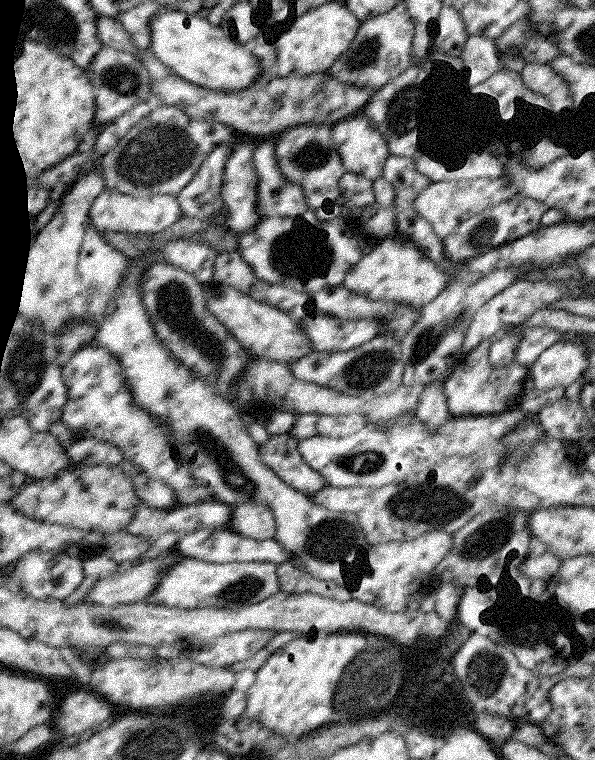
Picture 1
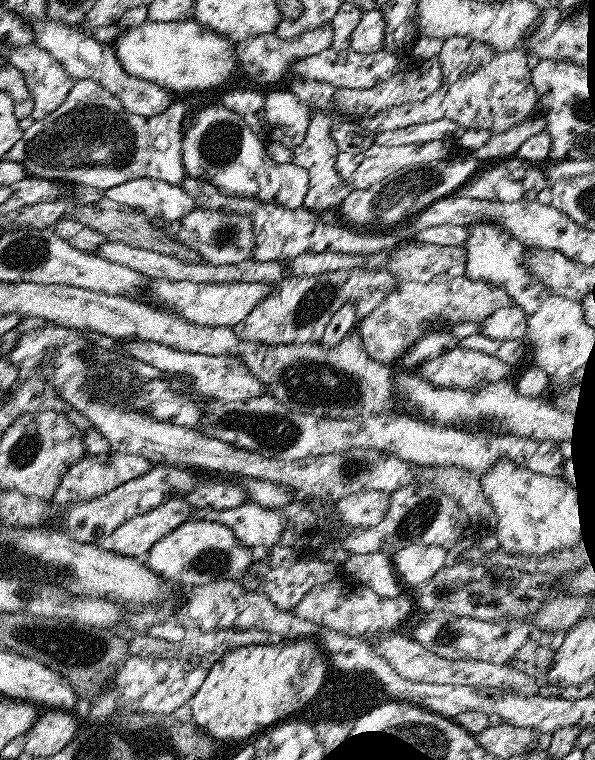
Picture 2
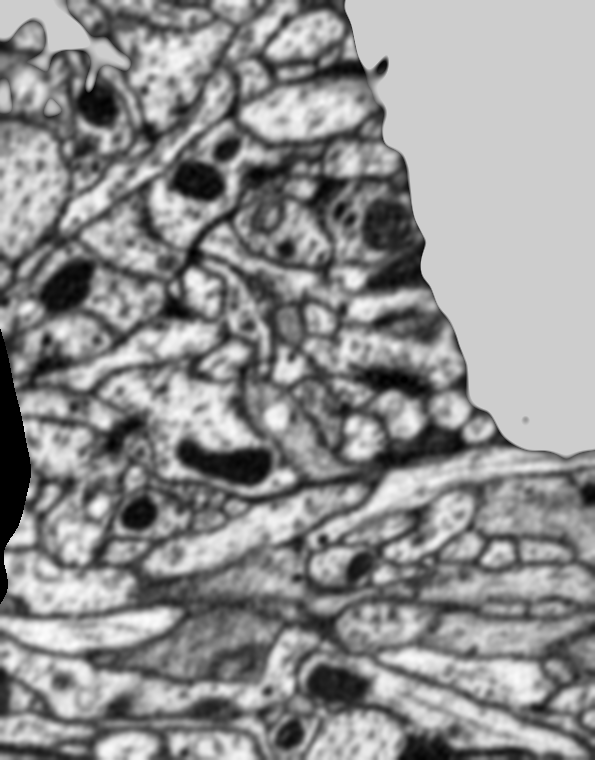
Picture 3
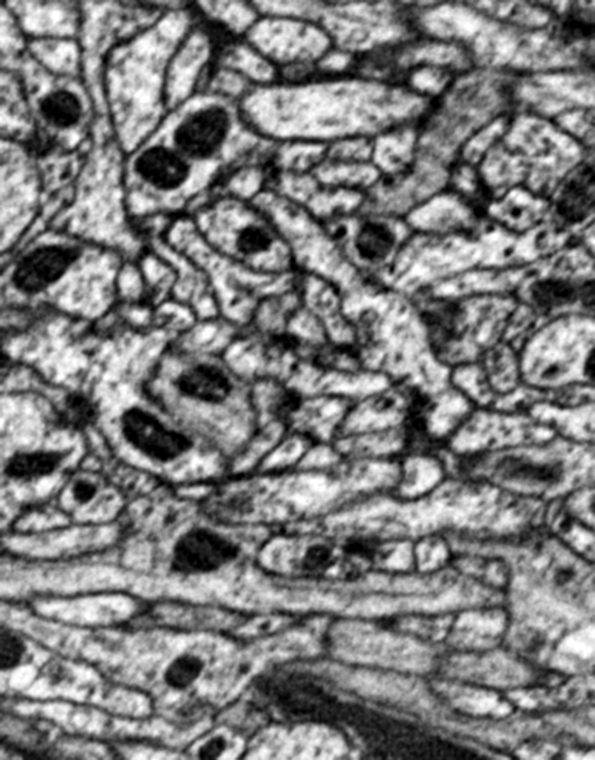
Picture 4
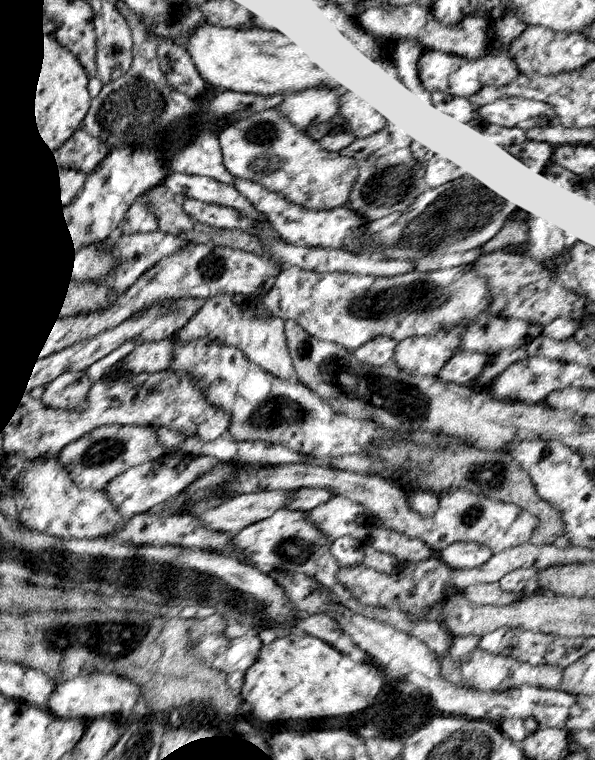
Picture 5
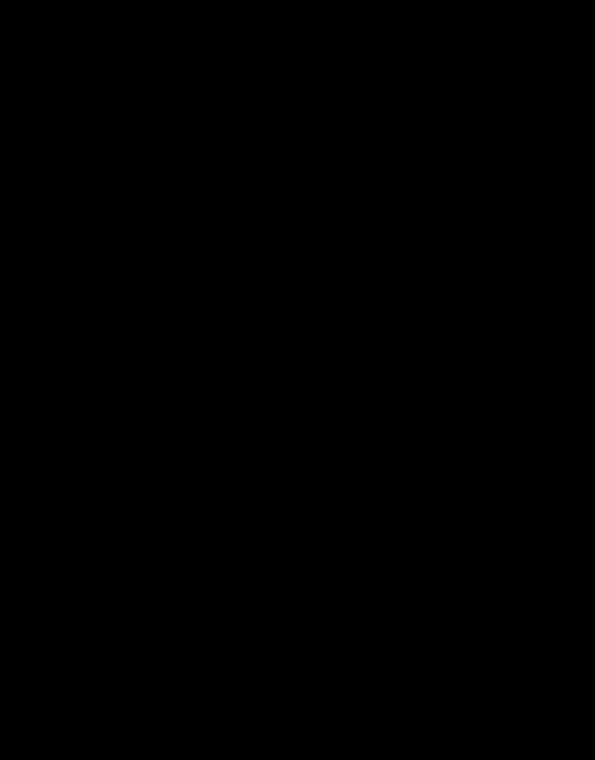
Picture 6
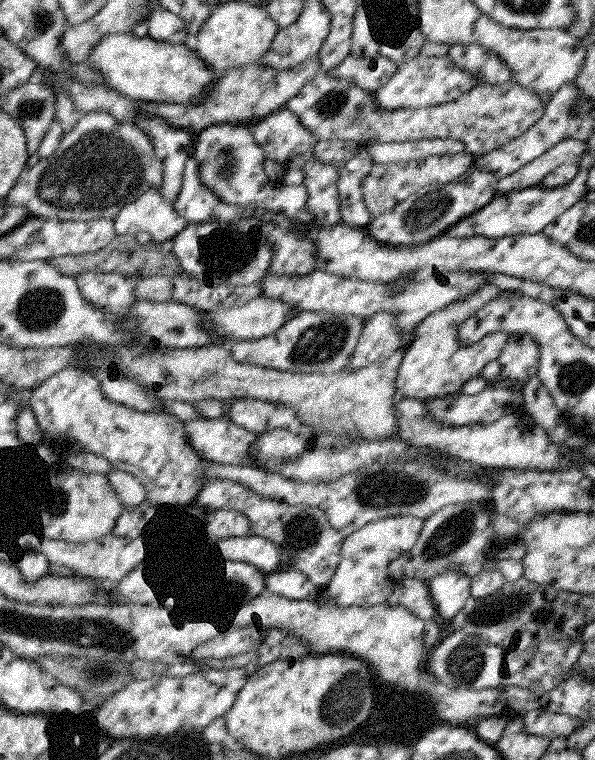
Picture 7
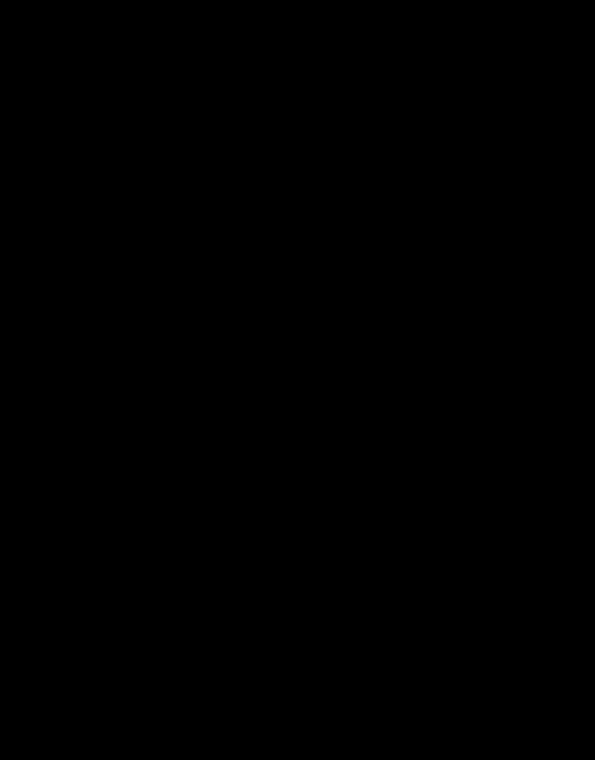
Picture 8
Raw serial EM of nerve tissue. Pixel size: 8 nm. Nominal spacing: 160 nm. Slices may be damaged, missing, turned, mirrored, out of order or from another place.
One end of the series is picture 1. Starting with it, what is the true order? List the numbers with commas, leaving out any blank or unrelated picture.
1, 7, 2, 5, 3, 4

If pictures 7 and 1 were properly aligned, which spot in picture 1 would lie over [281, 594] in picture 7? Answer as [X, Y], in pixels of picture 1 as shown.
[309, 592]

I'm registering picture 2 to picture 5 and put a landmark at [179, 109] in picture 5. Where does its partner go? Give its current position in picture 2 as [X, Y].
[135, 126]

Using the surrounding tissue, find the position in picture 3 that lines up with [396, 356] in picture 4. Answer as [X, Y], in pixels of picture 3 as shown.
[440, 360]

